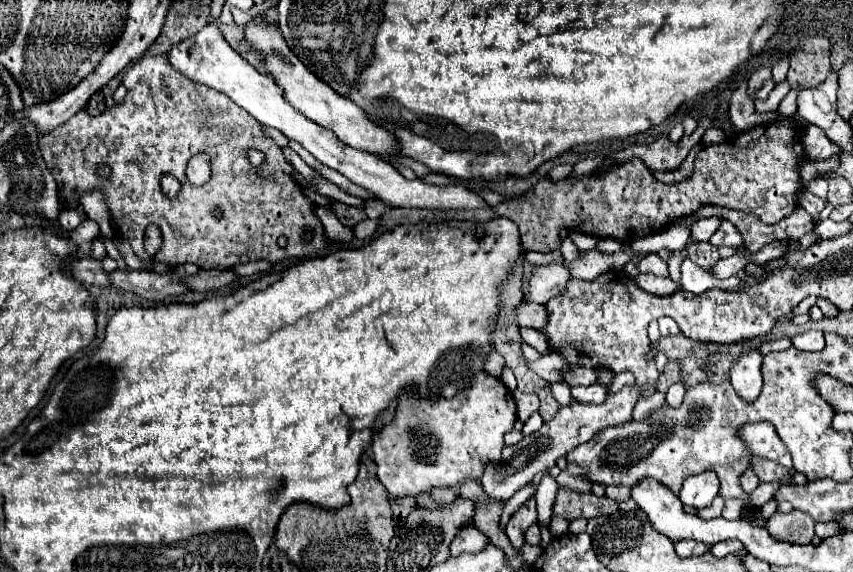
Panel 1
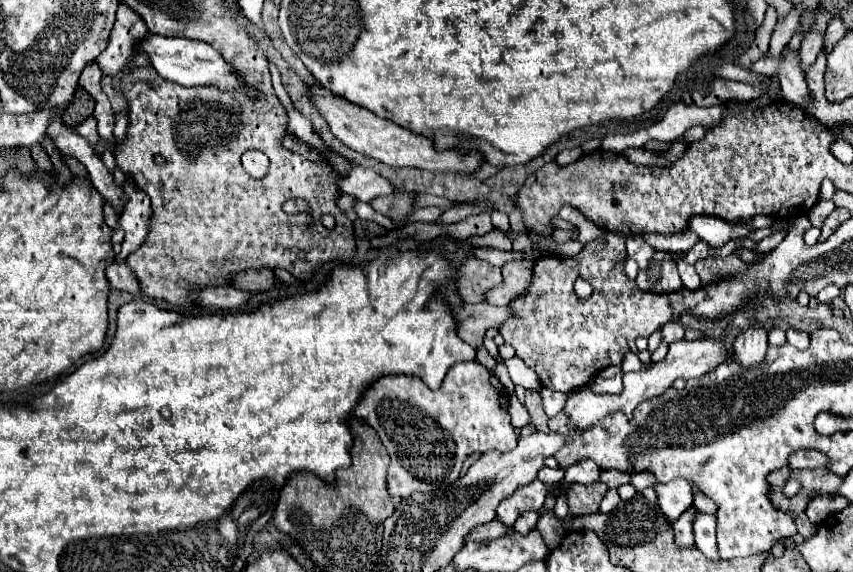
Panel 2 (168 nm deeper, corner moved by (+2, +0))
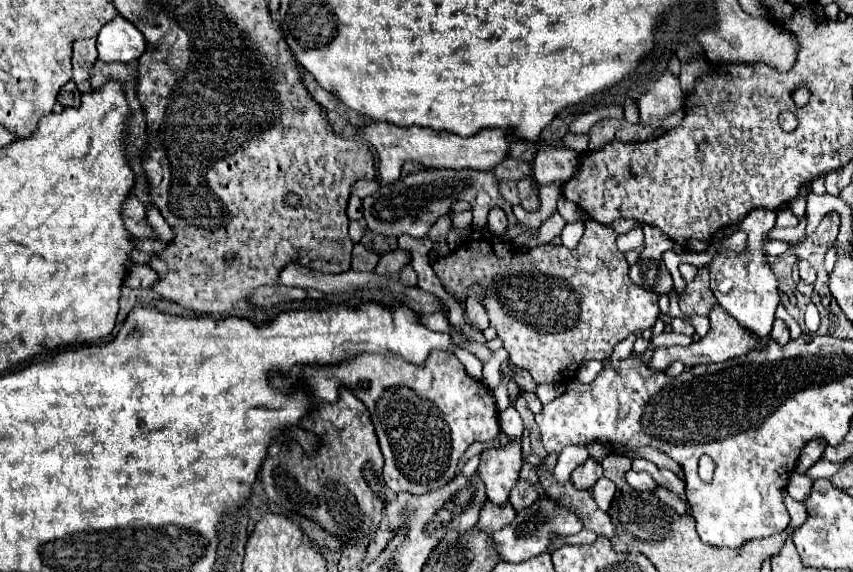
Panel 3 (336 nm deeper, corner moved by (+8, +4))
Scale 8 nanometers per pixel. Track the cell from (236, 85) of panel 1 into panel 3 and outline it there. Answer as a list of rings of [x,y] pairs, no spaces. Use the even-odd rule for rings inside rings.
[[[118,14],[98,34],[98,60],[128,64],[144,54],[144,46],[142,32]]]

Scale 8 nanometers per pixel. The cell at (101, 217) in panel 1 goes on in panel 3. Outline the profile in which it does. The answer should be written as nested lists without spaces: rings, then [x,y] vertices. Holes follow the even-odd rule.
[[[78,40],[74,44],[74,56],[72,56],[72,66],[74,66],[74,82],[80,92],[88,92],[90,88],[90,68],[96,62],[98,52],[96,52],[96,40]]]

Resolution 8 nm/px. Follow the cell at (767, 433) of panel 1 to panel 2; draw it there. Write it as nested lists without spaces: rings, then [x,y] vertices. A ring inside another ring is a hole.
[[[796,450],[788,456],[788,466],[790,468],[824,468],[826,466],[826,456],[818,450]]]

